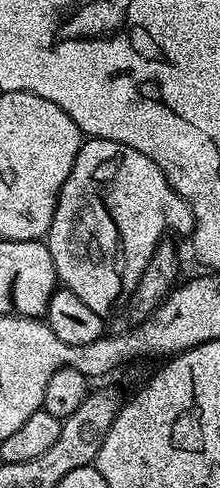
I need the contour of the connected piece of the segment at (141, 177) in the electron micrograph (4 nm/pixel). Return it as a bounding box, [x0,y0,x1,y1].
[44,138,193,316]

